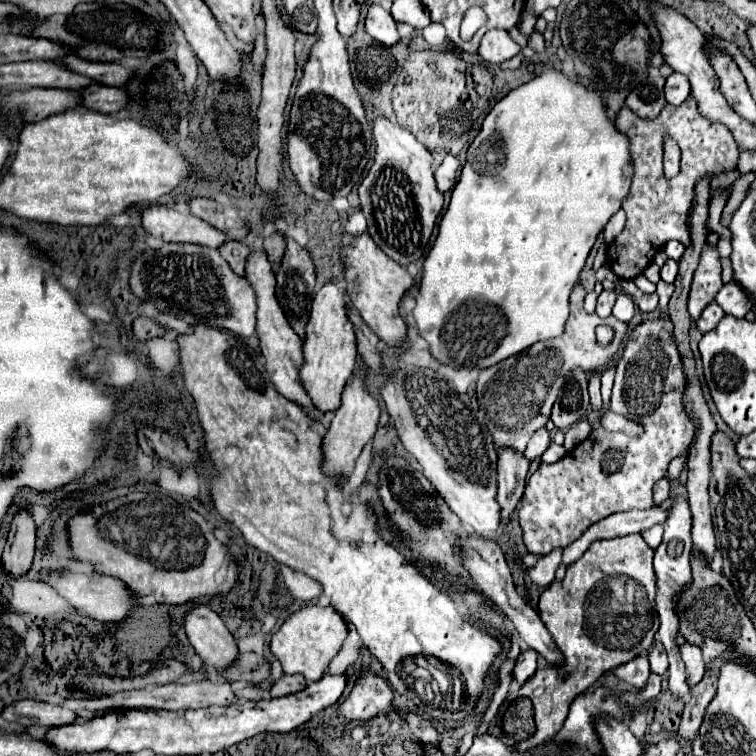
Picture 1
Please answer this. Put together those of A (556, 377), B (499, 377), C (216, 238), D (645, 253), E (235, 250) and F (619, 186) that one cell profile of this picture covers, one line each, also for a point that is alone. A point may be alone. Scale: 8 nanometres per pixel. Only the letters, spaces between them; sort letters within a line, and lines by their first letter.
A B
C
D
E
F

